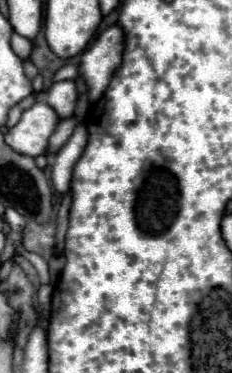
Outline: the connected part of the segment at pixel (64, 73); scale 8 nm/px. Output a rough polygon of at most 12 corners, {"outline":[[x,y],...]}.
{"outline":[[73,63],[55,73],[55,81],[77,79],[79,67]]}

